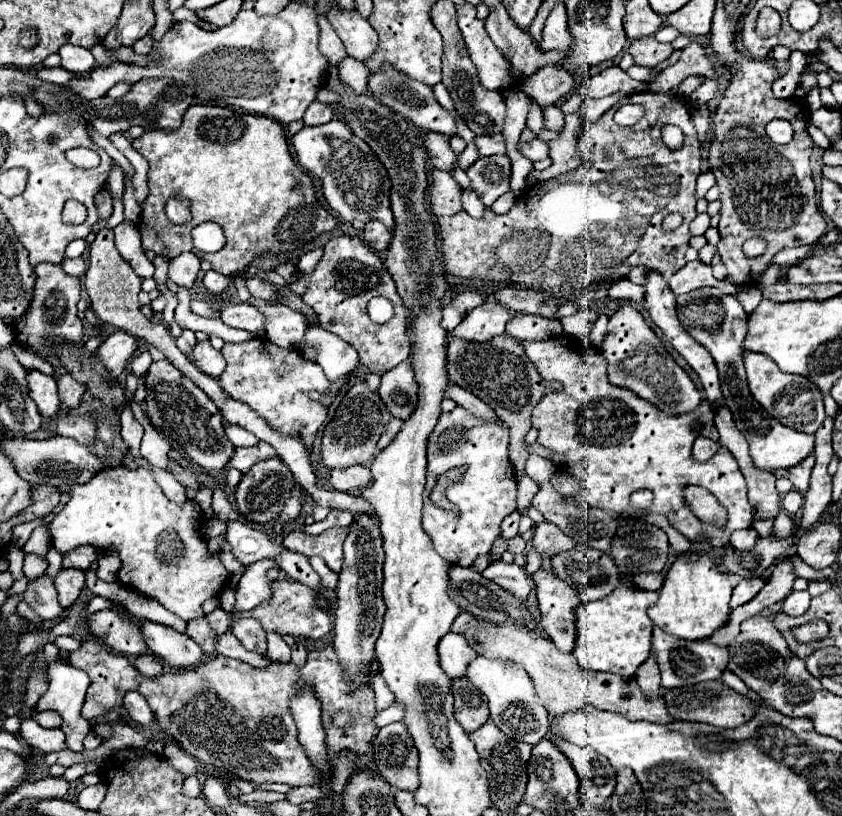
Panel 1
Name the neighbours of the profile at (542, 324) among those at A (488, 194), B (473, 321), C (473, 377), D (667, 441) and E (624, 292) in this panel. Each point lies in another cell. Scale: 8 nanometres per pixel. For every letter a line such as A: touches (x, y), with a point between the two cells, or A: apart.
A: apart
B: touches (507, 323)
C: touches (511, 336)
D: touches (541, 340)
E: apart

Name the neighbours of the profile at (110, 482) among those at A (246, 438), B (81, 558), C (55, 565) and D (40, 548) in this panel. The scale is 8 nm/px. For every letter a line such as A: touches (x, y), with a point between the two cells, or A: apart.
A: apart
B: touches (82, 546)
C: touches (56, 551)
D: touches (49, 531)

